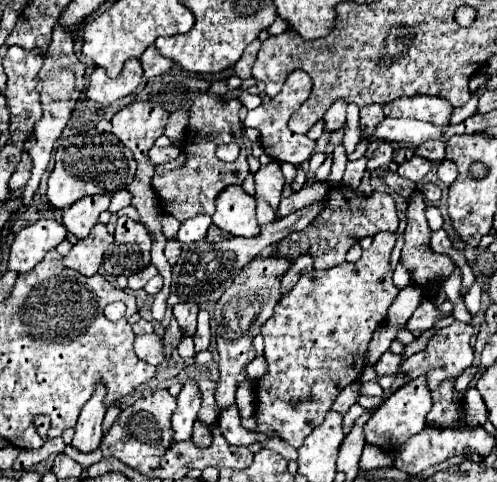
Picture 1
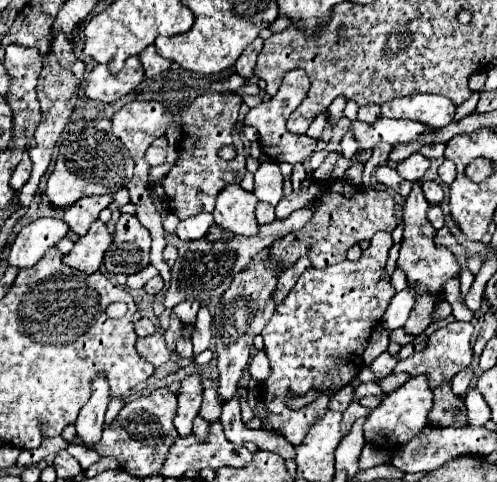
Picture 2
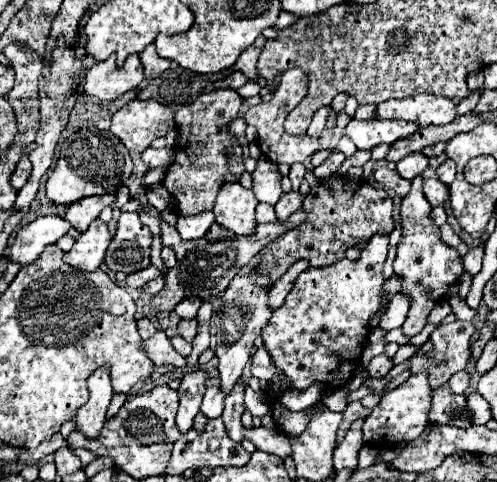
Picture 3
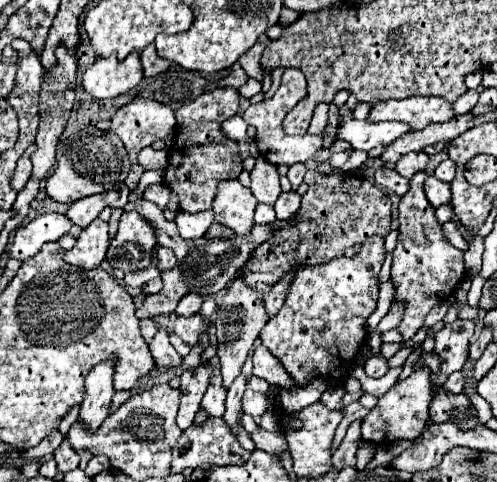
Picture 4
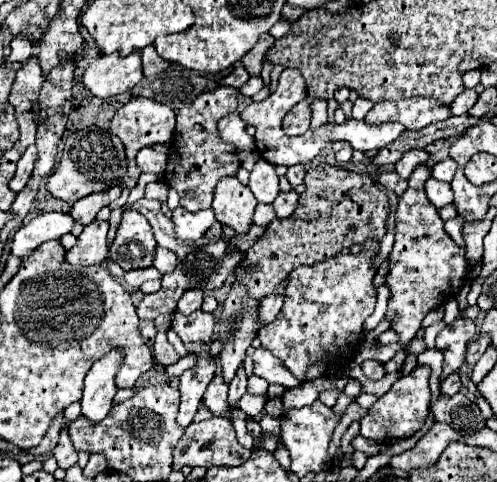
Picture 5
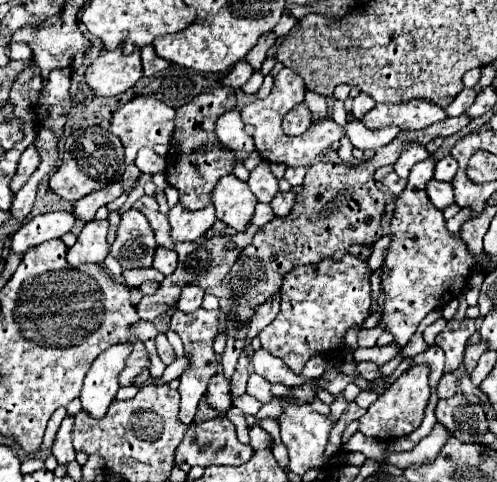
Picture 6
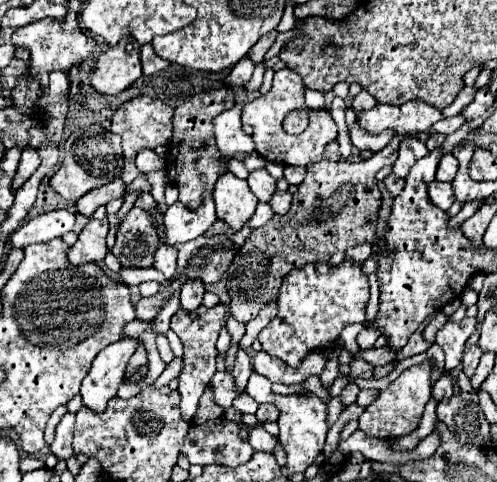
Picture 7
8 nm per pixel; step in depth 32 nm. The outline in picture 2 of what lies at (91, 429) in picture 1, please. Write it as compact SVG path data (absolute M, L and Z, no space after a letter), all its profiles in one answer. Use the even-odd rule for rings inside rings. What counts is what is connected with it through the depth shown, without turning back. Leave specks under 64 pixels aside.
M100 374L96 380L92 380L92 396L80 408L80 414L76 420L76 432L78 432L78 438L84 442L84 446L92 446L100 440L108 402L110 402L108 378Z

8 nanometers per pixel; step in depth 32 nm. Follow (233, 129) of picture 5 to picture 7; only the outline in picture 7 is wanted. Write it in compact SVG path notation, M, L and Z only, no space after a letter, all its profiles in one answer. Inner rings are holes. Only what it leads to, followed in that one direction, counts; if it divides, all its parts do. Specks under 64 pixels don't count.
M236 102L230 110L222 112L220 116L216 116L216 120L212 120L216 148L220 152L220 164L234 158L234 154L238 154L238 152L250 154L254 150L252 138L242 132L240 116L242 116L244 106L246 106L244 102Z

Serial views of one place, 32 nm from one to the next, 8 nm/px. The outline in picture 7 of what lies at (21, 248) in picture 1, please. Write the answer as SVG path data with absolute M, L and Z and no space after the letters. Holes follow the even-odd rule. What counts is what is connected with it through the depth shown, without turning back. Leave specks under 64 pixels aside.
M52 210L46 214L38 214L26 224L22 224L10 238L14 248L26 248L34 242L46 242L56 236L62 236L72 230L74 214L68 210Z

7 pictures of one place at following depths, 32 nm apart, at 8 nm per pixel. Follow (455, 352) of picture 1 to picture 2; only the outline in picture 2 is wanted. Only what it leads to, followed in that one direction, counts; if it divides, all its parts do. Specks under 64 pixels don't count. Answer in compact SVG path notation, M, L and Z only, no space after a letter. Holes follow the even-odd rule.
M450 322L442 328L438 328L430 338L428 338L428 348L424 352L418 352L406 360L400 360L393 370L393 374L408 372L410 376L418 376L418 374L426 374L430 388L438 388L438 384L444 384L448 380L452 380L454 374L458 374L460 370L464 370L470 360L472 360L472 346L470 346L470 336L474 332L474 326L470 322Z

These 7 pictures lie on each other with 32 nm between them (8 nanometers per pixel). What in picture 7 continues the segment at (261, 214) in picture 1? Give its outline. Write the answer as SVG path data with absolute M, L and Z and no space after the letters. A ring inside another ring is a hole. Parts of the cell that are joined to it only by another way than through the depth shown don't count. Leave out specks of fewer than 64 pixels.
M260 202L260 204L256 206L254 216L248 220L248 226L250 226L250 228L260 228L260 226L264 226L272 216L274 216L272 208L270 208L268 204L262 204L262 202Z

